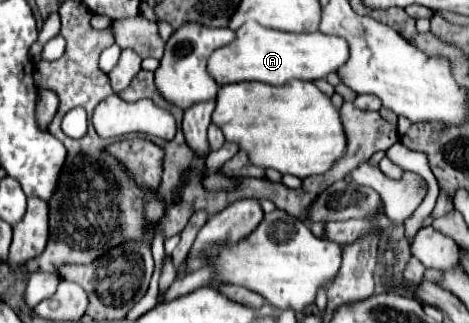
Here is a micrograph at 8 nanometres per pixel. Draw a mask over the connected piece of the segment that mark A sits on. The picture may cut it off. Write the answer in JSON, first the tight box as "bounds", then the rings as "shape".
{"bounds":[207,22,349,86],"shape":[[[247,22],[237,30],[235,42],[223,46],[211,54],[207,70],[219,84],[233,84],[245,80],[257,80],[271,86],[283,86],[289,80],[319,80],[337,72],[349,58],[347,40],[339,36],[327,36],[323,32],[293,34]]]}

